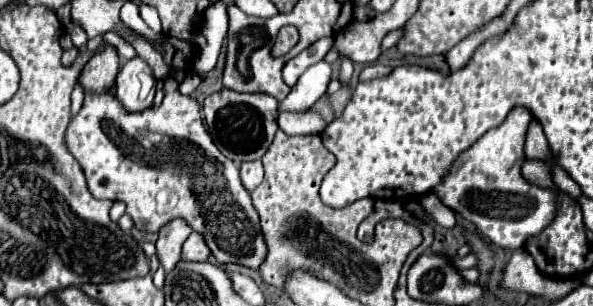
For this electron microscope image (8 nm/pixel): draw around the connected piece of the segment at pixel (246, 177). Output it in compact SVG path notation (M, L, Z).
M245 161L241 165L241 183L247 191L253 191L263 181L263 165L261 161Z

